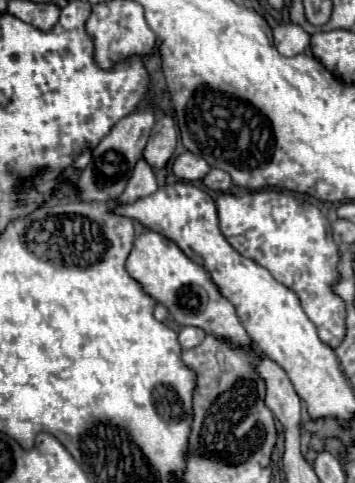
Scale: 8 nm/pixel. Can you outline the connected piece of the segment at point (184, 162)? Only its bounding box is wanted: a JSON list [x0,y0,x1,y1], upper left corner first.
[172,151,210,181]

